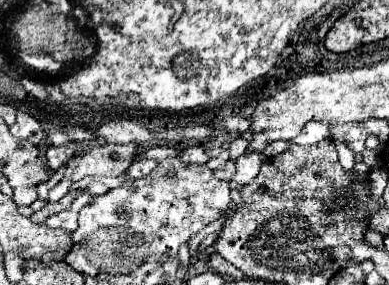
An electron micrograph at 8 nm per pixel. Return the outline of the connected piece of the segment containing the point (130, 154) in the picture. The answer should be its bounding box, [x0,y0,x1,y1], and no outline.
[49,145,139,201]

